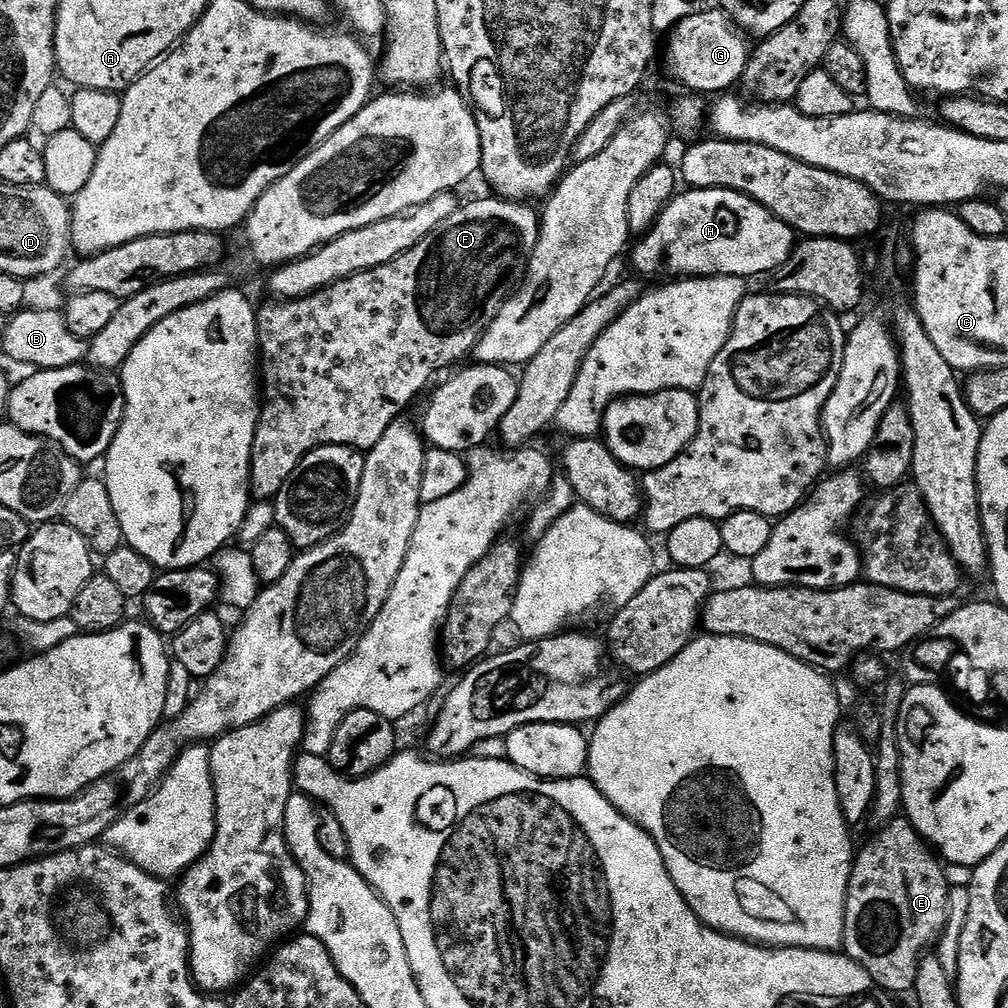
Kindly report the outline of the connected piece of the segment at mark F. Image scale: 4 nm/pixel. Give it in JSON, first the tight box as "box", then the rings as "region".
{"box":[250,200,541,501],"region":[[[472,200],[465,203],[434,234],[426,234],[418,246],[406,250],[398,258],[378,266],[374,270],[366,270],[346,278],[342,282],[334,282],[317,292],[311,292],[309,296],[303,296],[297,300],[280,300],[272,302],[276,304],[259,305],[256,314],[256,338],[258,352],[262,357],[262,407],[260,409],[260,421],[256,427],[256,437],[252,447],[252,465],[250,466],[250,482],[252,483],[252,495],[257,501],[275,501],[276,496],[282,490],[284,483],[294,474],[294,470],[302,462],[306,454],[310,454],[316,448],[327,444],[345,444],[348,448],[367,450],[372,448],[390,430],[394,421],[405,415],[408,403],[439,374],[443,368],[451,366],[455,360],[463,356],[471,357],[476,350],[476,343],[482,338],[482,334],[494,322],[498,310],[508,301],[509,296],[520,287],[525,274],[528,272],[528,263],[538,246],[540,237],[541,217],[524,202],[515,200]]]}

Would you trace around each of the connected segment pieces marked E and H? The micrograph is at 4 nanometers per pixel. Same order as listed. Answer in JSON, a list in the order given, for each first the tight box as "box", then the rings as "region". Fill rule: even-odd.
[{"box":[842,819,952,994],"region":[[[894,819],[890,821],[886,827],[879,829],[875,835],[876,837],[874,837],[861,852],[859,849],[859,851],[855,853],[852,861],[852,873],[850,874],[850,882],[848,883],[848,897],[844,903],[844,943],[842,948],[851,960],[858,962],[858,966],[862,966],[862,970],[866,970],[866,974],[870,974],[873,985],[875,985],[877,989],[885,988],[888,994],[896,994],[892,992],[911,993],[916,986],[920,959],[939,941],[940,935],[944,932],[944,927],[948,924],[948,907],[950,906],[952,888],[944,873],[945,865],[942,863],[941,857],[933,851],[927,840],[920,837],[916,827],[914,827],[908,819]]]},{"box":[631,188,798,278],"region":[[[693,188],[673,196],[656,225],[635,241],[636,249],[635,244],[631,249],[632,264],[641,277],[753,278],[763,272],[775,273],[790,258],[797,243],[798,236],[792,227],[746,194],[725,188]]]}]

